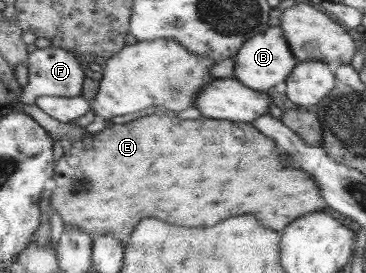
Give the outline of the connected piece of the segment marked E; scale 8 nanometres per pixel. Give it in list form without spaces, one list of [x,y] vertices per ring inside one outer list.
[[[158,112],[128,124],[112,125],[99,133],[86,134],[57,164],[54,177],[57,188],[53,190],[51,206],[61,214],[66,228],[81,228],[95,240],[103,235],[115,235],[126,243],[125,238],[131,238],[139,220],[149,216],[179,226],[215,226],[229,216],[253,212],[261,216],[259,220],[266,228],[281,232],[301,216],[329,210],[320,184],[301,168],[281,166],[277,158],[283,150],[251,124],[204,116],[198,120],[183,120]]]

